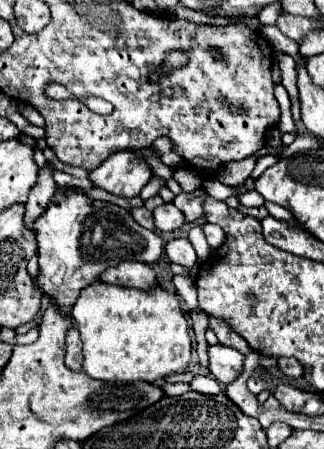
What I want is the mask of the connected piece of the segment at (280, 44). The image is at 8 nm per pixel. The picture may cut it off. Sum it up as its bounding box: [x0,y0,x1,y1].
[260,26,306,66]

